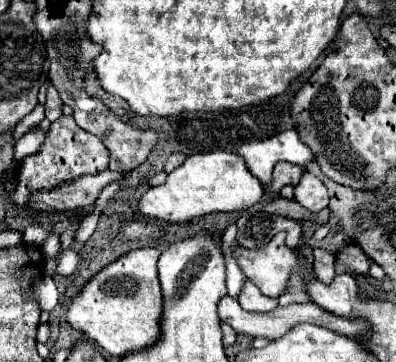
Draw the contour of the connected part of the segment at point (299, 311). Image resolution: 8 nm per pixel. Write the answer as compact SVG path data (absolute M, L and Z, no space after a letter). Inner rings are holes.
M226 295L220 299L218 303L218 317L222 323L228 323L238 335L248 335L248 337L264 337L264 339L278 339L278 335L284 335L290 327L298 325L298 323L312 323L312 325L318 325L318 327L328 327L330 331L336 331L340 335L346 335L346 337L356 337L356 335L362 335L368 331L368 323L360 321L360 319L354 319L354 321L348 321L348 319L340 319L320 307L316 307L314 303L302 303L302 305L288 305L288 307L276 307L268 313L252 313L252 311L246 311L240 307L240 303Z

